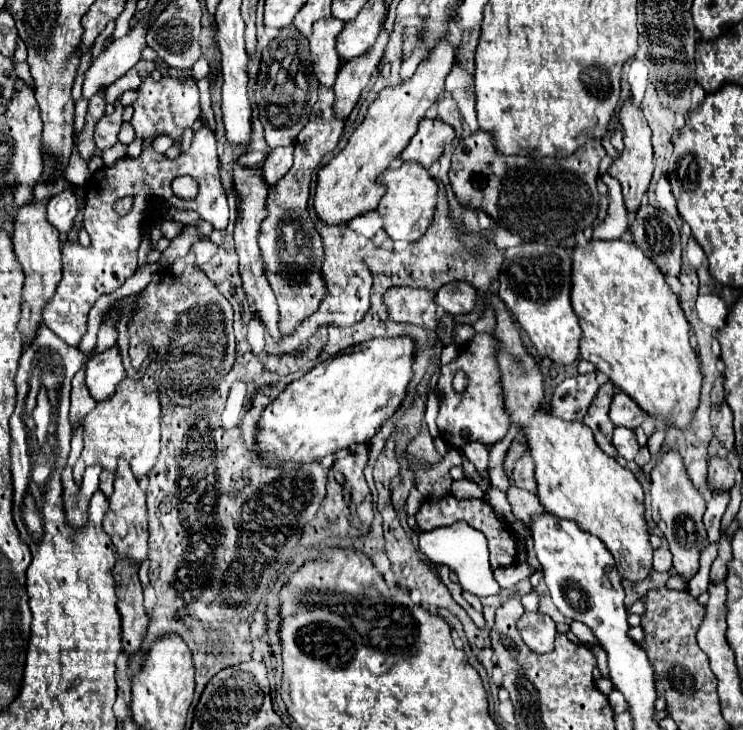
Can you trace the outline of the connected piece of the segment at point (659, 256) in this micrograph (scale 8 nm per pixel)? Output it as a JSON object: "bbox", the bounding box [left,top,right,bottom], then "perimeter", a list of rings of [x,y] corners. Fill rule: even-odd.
{"bbox":[631,204,681,276],"perimeter":[[[645,204],[631,224],[633,242],[649,256],[665,276],[681,274],[681,238],[671,216]]]}

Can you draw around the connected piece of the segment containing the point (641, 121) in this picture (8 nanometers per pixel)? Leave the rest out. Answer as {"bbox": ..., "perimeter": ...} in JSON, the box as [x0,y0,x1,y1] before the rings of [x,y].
{"bbox":[609,102,655,214],"perimeter":[[[633,102],[623,104],[623,108],[621,108],[621,126],[623,126],[625,148],[623,148],[619,160],[615,160],[609,166],[609,174],[613,178],[617,178],[621,188],[623,188],[625,208],[629,208],[629,214],[635,214],[637,208],[643,204],[643,196],[645,196],[645,192],[649,188],[651,174],[653,174],[653,168],[655,168],[653,152],[651,152],[651,130],[647,126],[647,120],[643,118],[643,112]]]}

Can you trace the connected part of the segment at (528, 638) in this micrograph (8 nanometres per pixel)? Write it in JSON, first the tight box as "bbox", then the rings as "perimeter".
{"bbox":[517,612,557,654],"perimeter":[[[531,612],[531,614],[523,614],[517,622],[517,628],[525,640],[525,644],[539,652],[545,654],[553,648],[553,640],[557,636],[557,628],[551,616],[541,614],[541,612]]]}

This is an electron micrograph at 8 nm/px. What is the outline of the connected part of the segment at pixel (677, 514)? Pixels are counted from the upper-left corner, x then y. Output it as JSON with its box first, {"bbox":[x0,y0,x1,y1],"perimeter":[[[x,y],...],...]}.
{"bbox":[651,450,709,584],"perimeter":[[[669,450],[667,454],[659,456],[657,466],[651,472],[651,508],[653,520],[669,542],[669,550],[673,554],[673,568],[685,580],[685,584],[689,584],[693,574],[697,574],[699,570],[701,548],[709,546],[709,538],[703,526],[705,500],[687,478],[681,456],[675,450]]]}

